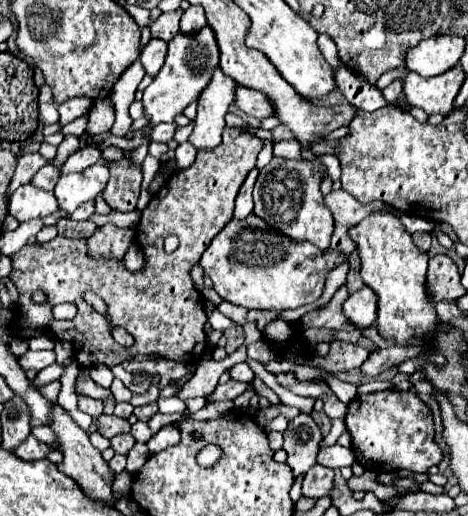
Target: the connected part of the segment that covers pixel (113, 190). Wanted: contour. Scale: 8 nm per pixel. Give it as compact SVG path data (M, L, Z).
M123 149L121 159L107 161L111 175L109 175L109 181L103 189L105 203L111 209L123 211L123 213L135 211L137 199L139 199L139 193L141 193L141 181L143 181L141 165L131 163L129 155L131 155L131 151Z

